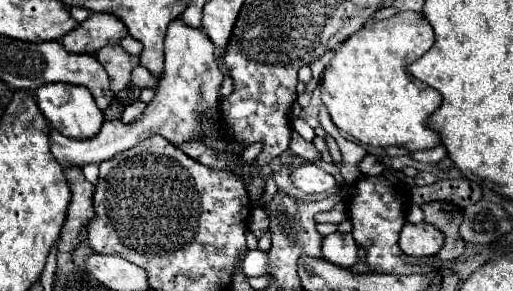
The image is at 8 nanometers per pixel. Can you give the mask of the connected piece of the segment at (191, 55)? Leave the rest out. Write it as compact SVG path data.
M174 20L166 32L166 68L164 76L158 82L154 100L146 106L146 110L130 124L124 124L120 120L106 120L102 124L102 130L98 136L90 140L70 140L62 136L58 130L50 128L50 152L58 164L64 168L78 164L86 166L90 162L104 162L112 158L118 152L124 152L142 140L160 134L170 144L180 146L190 140L198 140L204 146L212 148L214 152L234 152L234 140L224 134L222 126L222 112L220 112L220 84L224 80L224 74L216 60L216 48L210 42L210 38L198 30L182 24L182 20Z

